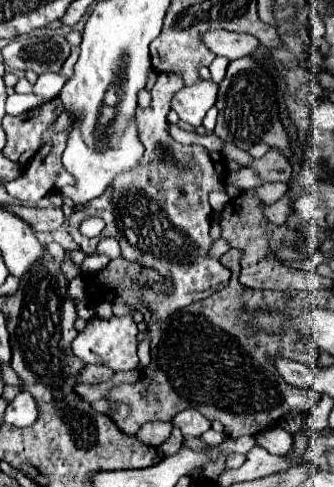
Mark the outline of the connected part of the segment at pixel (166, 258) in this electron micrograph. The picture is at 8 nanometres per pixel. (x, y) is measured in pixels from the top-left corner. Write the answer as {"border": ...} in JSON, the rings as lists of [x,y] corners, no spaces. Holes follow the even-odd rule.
{"border":[[[176,72],[158,76],[152,88],[152,106],[144,110],[140,106],[136,108],[138,138],[146,148],[142,160],[136,164],[136,168],[118,174],[100,198],[84,206],[74,206],[68,218],[68,232],[78,242],[82,252],[92,254],[98,240],[104,236],[126,240],[128,244],[120,244],[126,260],[154,268],[166,280],[174,282],[174,294],[170,296],[154,294],[152,290],[144,292],[144,300],[150,304],[154,318],[158,320],[164,320],[178,308],[208,298],[210,294],[222,290],[230,280],[230,270],[208,256],[208,248],[212,246],[208,234],[208,220],[212,212],[208,194],[212,190],[224,190],[224,156],[216,152],[214,158],[214,154],[204,146],[178,144],[168,134],[166,114],[170,110],[170,100],[172,94],[182,86],[184,80]],[[91,216],[100,216],[106,222],[106,228],[100,232],[100,236],[86,238],[80,234],[79,225],[85,217]]]}

